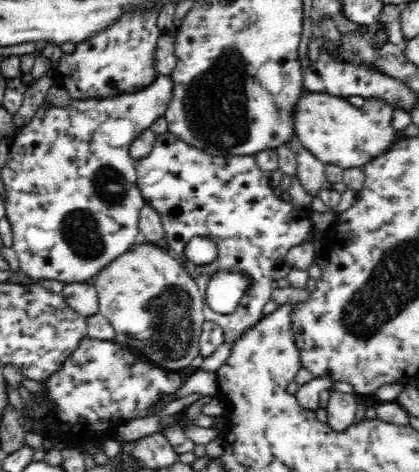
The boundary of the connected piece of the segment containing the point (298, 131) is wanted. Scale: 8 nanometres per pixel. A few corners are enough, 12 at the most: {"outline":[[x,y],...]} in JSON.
{"outline":[[304,90],[293,131],[325,165],[363,167],[401,135],[380,97]]}

